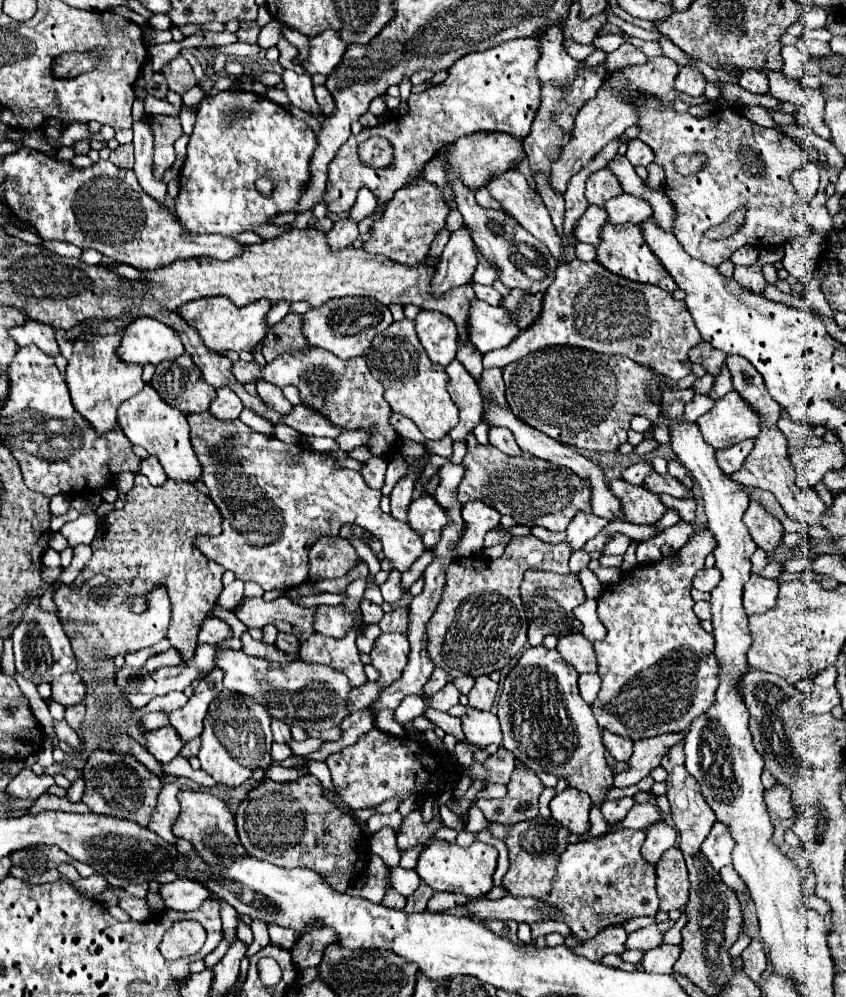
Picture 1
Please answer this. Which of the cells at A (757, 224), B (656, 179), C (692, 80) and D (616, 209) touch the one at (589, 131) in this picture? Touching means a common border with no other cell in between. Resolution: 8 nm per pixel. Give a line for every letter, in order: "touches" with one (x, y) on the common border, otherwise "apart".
A: touches (635, 104)
B: apart
C: touches (676, 77)
D: apart

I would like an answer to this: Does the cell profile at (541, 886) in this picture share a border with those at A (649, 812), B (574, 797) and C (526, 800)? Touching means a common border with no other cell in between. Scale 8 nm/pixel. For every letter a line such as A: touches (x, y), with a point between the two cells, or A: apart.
A: apart
B: touches (560, 824)
C: touches (523, 821)

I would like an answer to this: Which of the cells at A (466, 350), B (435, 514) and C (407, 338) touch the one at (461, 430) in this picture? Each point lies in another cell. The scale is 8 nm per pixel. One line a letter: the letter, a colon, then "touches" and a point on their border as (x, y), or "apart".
A: touches (467, 371)
B: apart
C: touches (452, 400)

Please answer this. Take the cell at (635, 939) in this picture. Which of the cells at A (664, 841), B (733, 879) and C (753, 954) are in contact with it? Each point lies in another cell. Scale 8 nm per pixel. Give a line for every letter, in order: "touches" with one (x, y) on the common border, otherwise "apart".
A: apart
B: apart
C: apart

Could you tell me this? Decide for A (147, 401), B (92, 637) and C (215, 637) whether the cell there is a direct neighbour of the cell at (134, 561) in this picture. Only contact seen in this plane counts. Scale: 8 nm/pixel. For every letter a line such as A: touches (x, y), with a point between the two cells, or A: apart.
A: touches (180, 482)
B: touches (130, 596)
C: touches (200, 628)

